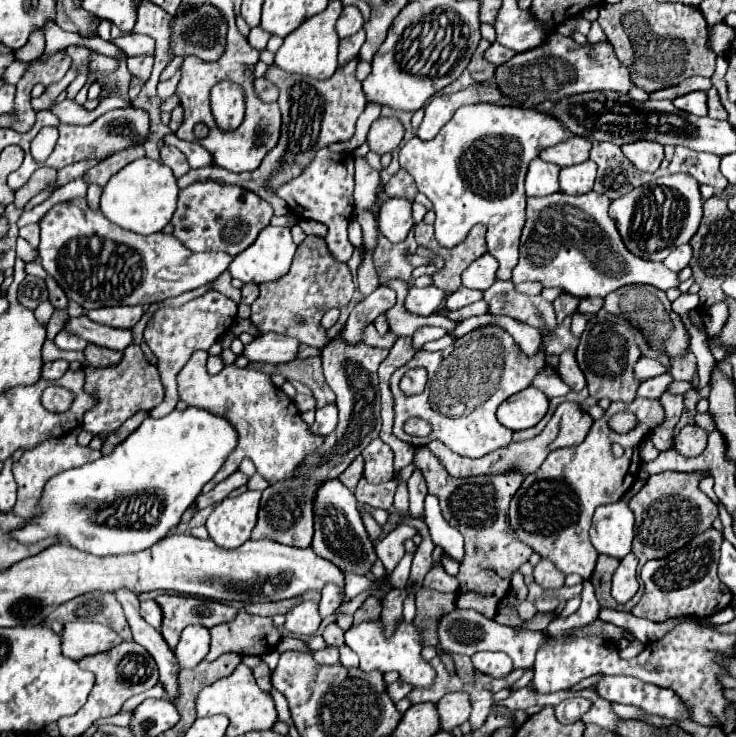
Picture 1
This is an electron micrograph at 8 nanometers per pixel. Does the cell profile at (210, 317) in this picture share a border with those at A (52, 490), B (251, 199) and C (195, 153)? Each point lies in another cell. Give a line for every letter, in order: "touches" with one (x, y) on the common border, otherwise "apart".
A: touches (162, 416)
B: apart
C: apart

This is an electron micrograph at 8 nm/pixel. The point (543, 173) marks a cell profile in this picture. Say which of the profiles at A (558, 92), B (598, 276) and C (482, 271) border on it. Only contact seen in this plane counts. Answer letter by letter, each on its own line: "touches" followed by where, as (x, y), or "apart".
A: apart
B: touches (543, 196)
C: apart

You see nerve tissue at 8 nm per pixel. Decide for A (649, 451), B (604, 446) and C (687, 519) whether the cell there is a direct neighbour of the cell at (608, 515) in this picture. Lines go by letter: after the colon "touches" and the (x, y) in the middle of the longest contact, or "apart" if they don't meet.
A: apart
B: touches (591, 523)
C: touches (634, 524)

